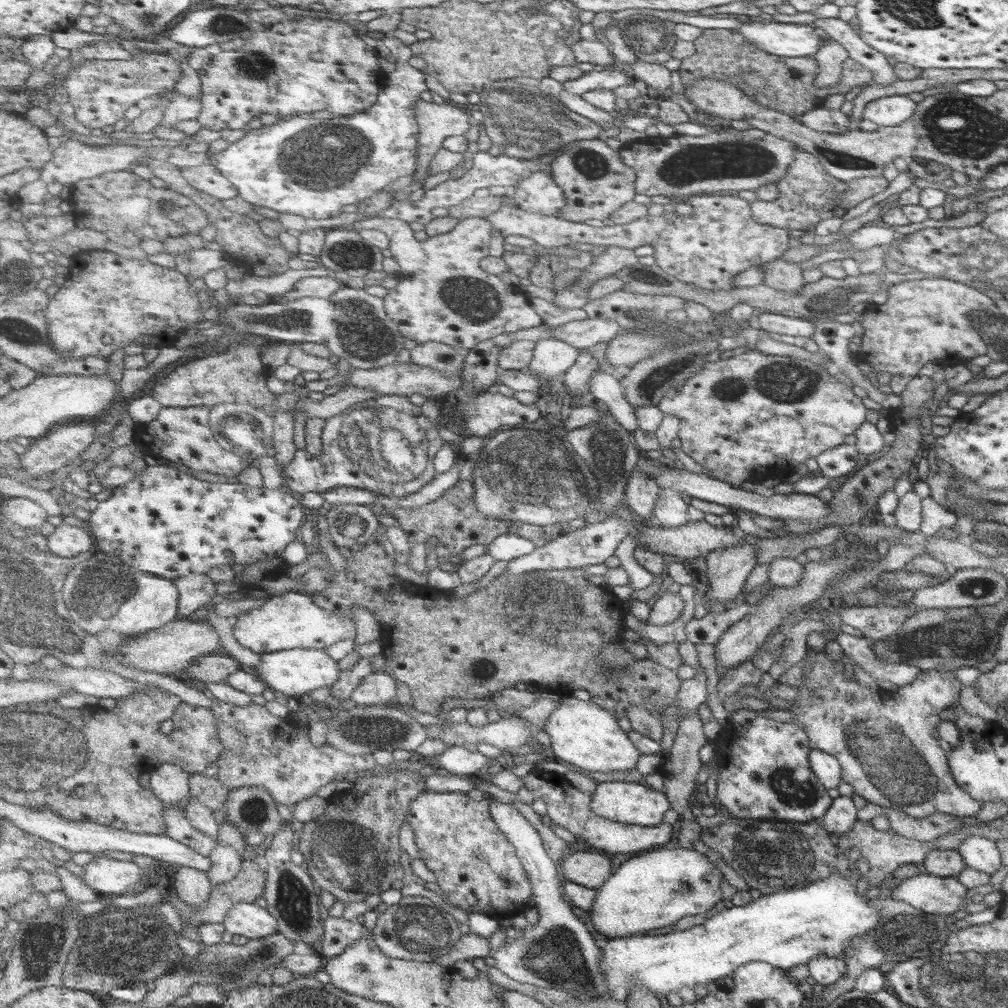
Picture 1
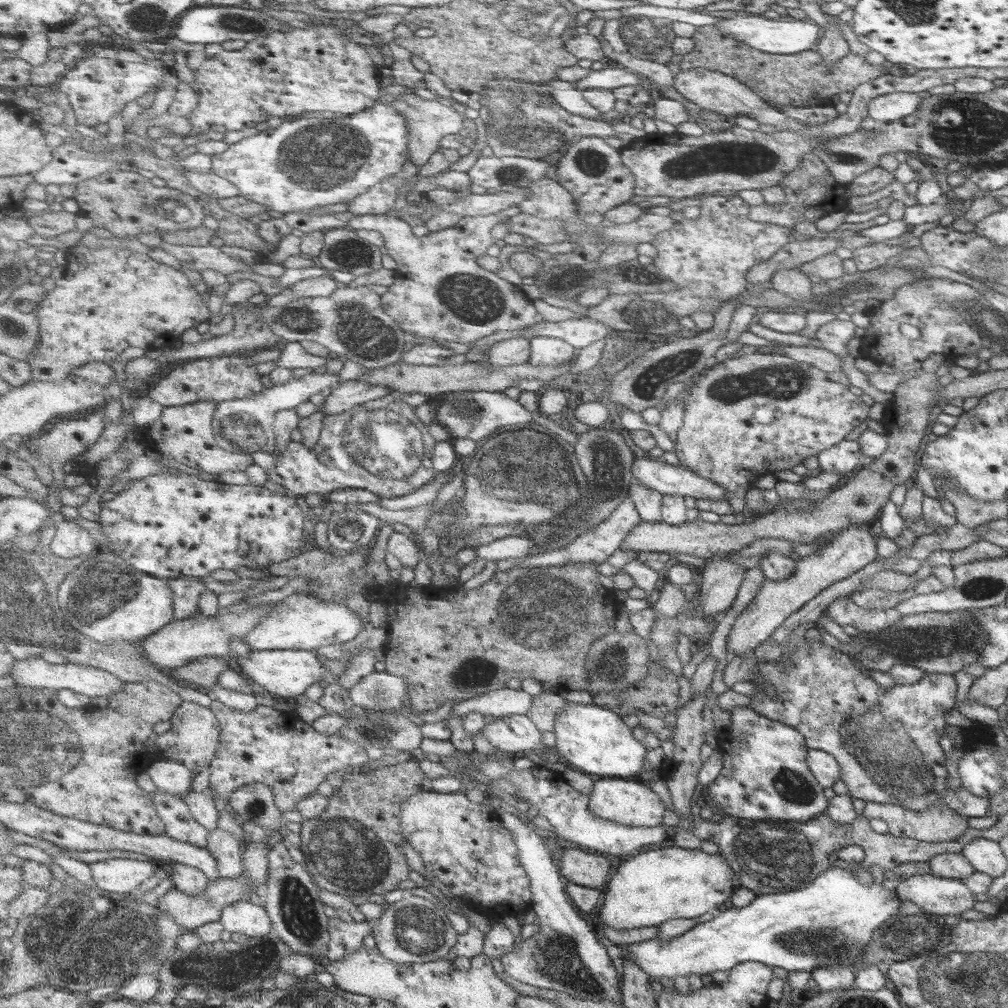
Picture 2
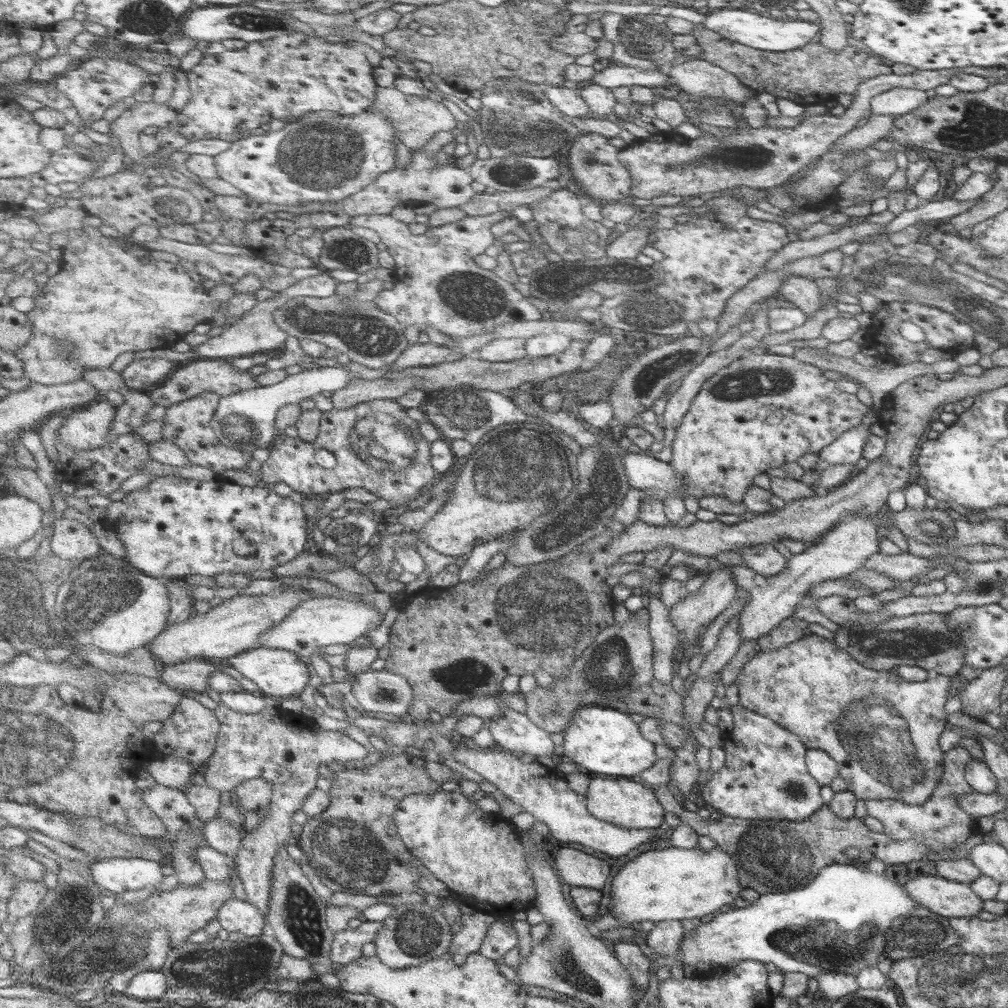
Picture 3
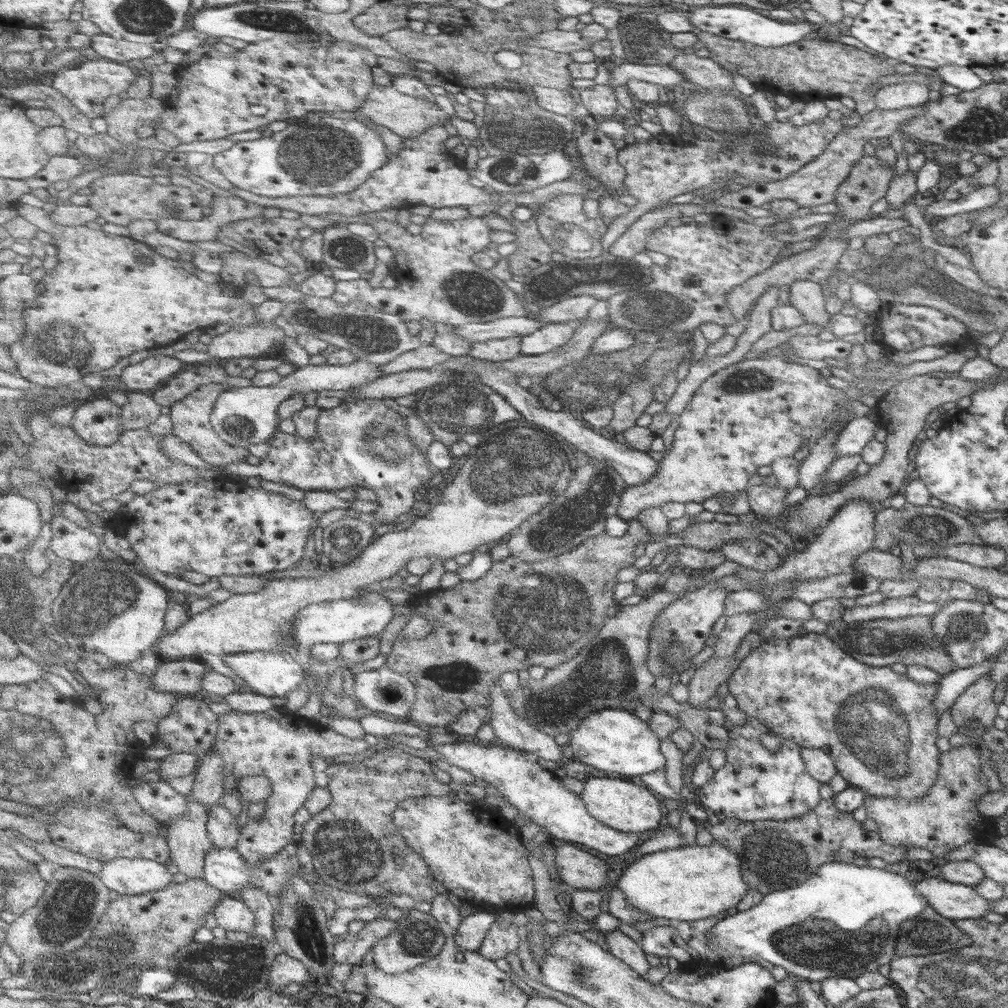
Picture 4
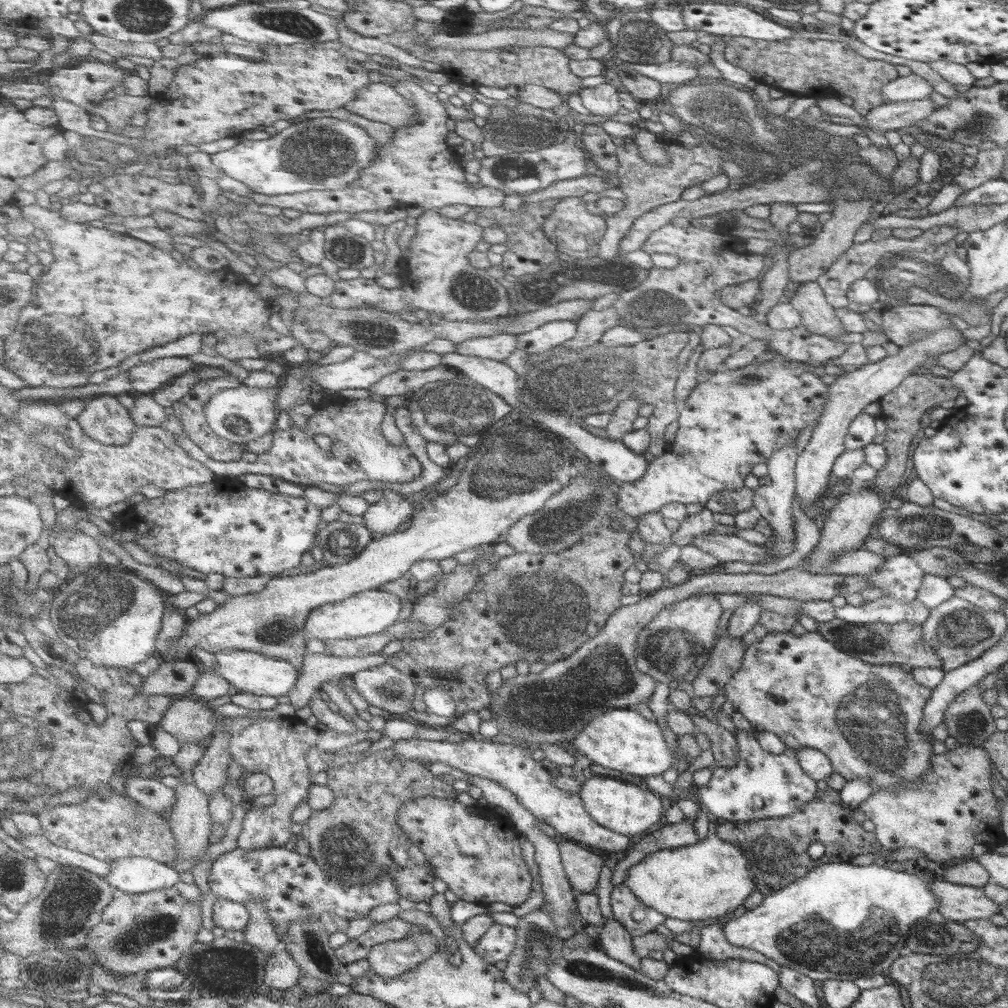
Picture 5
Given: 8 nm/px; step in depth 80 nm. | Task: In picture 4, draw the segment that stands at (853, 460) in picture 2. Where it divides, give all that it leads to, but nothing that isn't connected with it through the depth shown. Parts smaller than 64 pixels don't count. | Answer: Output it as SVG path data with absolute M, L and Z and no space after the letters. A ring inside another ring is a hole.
M868 417L855 418L848 422L835 442L837 458L860 455L868 442L874 439L877 427L878 423L870 421Z

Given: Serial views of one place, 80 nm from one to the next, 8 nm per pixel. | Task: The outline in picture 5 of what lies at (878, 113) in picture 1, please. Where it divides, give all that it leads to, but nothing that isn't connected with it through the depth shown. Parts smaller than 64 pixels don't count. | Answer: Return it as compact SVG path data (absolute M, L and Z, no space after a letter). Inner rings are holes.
M914 73L898 77L896 80L885 84L882 89L885 103L920 100L929 97L932 92L934 92L934 87L930 82Z

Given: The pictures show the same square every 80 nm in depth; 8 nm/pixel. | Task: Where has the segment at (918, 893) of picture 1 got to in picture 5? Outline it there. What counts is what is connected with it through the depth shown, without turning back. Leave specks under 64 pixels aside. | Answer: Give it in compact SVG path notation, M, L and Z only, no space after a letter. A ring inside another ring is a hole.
M936 879L931 881L931 890L938 895L940 914L957 923L988 920L1001 911L1000 905L995 903L983 888L960 886L958 883Z

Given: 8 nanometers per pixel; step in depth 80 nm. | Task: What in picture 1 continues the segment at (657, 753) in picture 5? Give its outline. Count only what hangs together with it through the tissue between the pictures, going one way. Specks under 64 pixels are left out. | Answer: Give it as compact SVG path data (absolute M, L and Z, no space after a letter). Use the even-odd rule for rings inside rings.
M565 696L561 706L550 716L545 731L553 741L550 752L583 771L614 774L622 770L636 770L642 758L642 752L630 740L630 734L620 726L618 718L592 701L583 702Z

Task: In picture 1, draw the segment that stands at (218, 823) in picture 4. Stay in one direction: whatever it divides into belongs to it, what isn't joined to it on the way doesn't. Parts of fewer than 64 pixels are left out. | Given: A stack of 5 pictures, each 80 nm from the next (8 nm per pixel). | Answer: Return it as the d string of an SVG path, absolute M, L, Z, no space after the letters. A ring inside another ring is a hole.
M218 843L211 857L213 867L209 875L215 886L220 883L232 882L242 872L245 863L240 852L226 844Z

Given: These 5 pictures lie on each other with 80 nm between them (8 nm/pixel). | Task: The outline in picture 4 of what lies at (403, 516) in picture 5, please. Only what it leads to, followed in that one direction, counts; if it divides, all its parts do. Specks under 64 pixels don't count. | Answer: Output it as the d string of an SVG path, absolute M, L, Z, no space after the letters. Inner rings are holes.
M382 400L342 402L335 408L324 409L318 419L318 432L318 438L309 439L279 430L270 440L273 449L258 465L244 461L218 468L204 460L200 451L174 433L165 436L164 450L170 458L199 469L207 468L242 477L259 476L303 491L334 492L360 487L374 490L380 498L375 512L377 515L367 517L374 525L395 523L402 514L414 508L416 491L427 492L432 487L434 472L431 471L430 460L422 452L420 442L410 440L406 416L392 410ZM391 429L397 434L390 435L388 431ZM322 452L331 454L331 464L322 462Z

